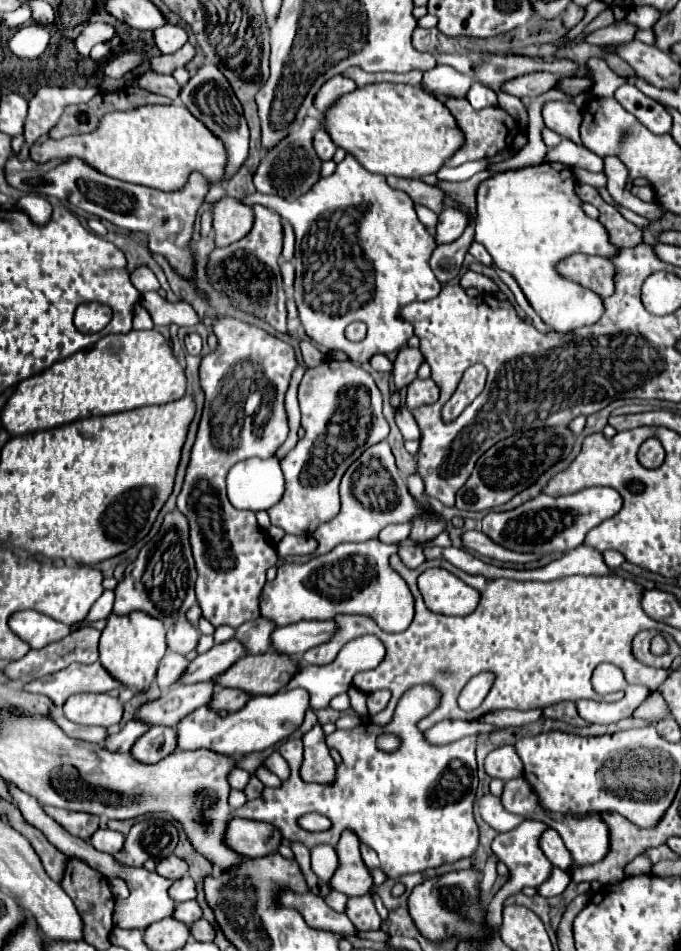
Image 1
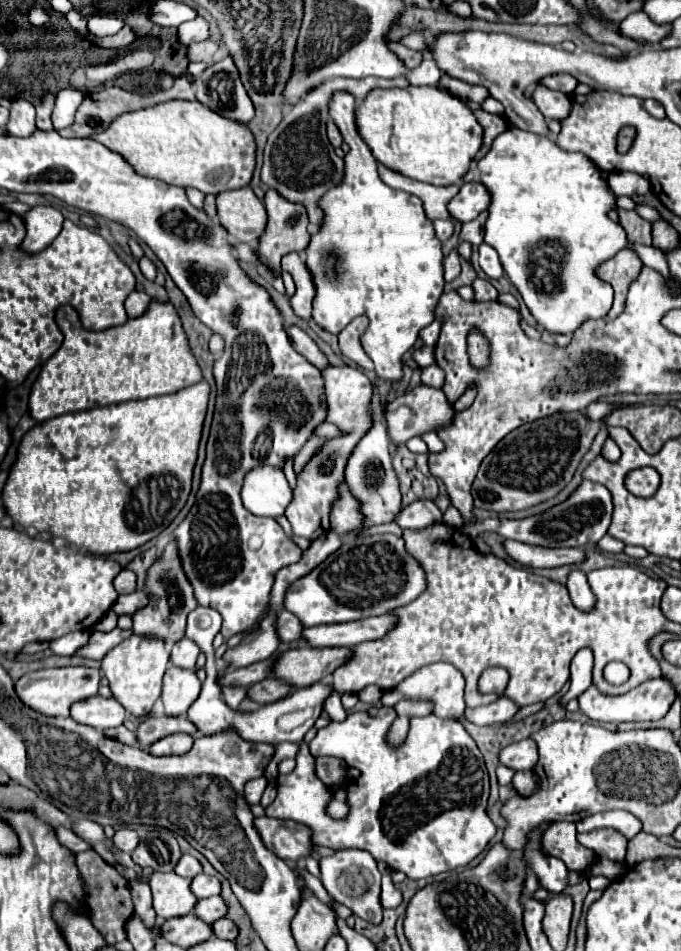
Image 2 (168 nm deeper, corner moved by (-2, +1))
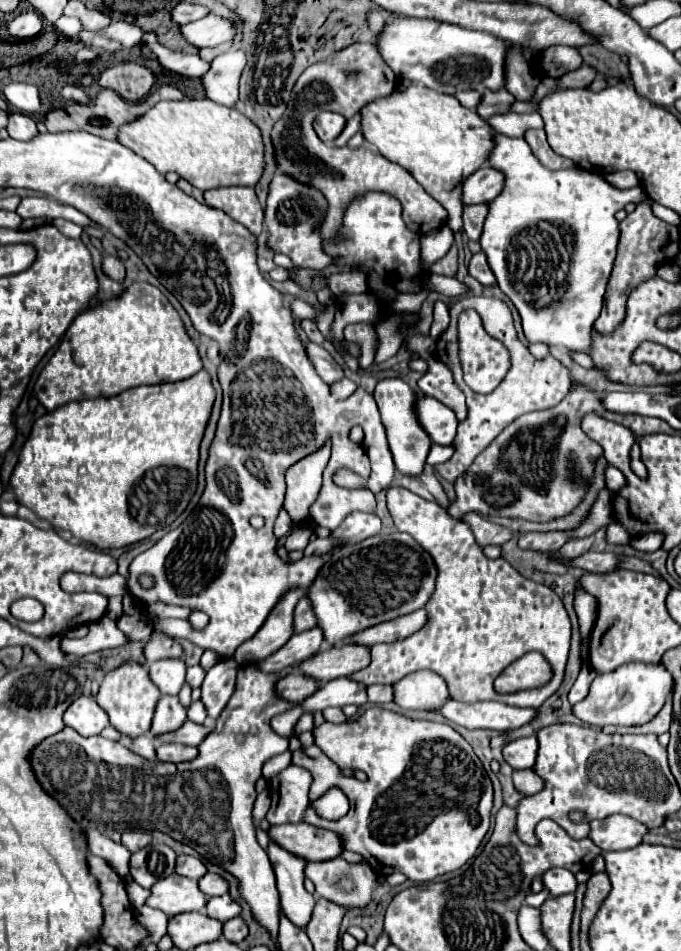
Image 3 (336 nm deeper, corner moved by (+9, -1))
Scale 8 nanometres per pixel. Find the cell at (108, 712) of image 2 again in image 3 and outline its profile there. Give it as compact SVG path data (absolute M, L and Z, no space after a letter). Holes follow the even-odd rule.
M93 697L75 699L67 707L67 711L63 715L63 721L65 721L67 727L75 729L83 737L99 735L109 725L107 713L97 705L97 701Z

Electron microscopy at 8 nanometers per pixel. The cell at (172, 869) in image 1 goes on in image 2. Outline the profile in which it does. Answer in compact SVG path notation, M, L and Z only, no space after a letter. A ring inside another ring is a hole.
M182 855L182 859L178 861L178 865L176 865L174 871L176 871L178 875L182 875L182 877L194 879L196 875L202 873L202 863L200 863L196 857L192 857L192 855Z

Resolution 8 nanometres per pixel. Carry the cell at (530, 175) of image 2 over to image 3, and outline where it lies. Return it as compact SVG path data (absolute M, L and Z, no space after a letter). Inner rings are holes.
M493 135L493 151L487 157L487 165L501 171L505 177L501 195L489 203L483 235L479 239L497 277L497 285L517 307L529 343L547 343L585 353L591 345L589 333L603 307L605 285L617 251L619 223L615 213L629 203L643 203L647 199L645 191L641 187L619 191L603 177L583 169L551 171L541 165L527 141L519 137Z

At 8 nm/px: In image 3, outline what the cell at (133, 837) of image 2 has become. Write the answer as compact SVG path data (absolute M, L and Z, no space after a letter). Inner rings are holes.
M133 829L133 831L123 831L121 835L121 845L127 847L131 853L147 847L151 843L151 833L147 831L139 831L139 829Z

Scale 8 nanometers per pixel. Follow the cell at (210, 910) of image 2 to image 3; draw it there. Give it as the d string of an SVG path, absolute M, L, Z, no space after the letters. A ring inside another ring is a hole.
M221 895L221 897L209 897L207 905L205 905L205 915L217 921L227 921L237 917L241 911L241 907L229 897L229 895Z

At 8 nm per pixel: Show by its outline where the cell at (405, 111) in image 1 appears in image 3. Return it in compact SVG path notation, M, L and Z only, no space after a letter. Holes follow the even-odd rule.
M411 85L409 89L379 97L359 113L365 141L375 145L385 159L409 171L415 181L447 209L447 225L453 233L459 233L463 211L459 203L461 183L485 163L487 151L491 151L491 127L475 111L461 107L453 95L423 85Z

